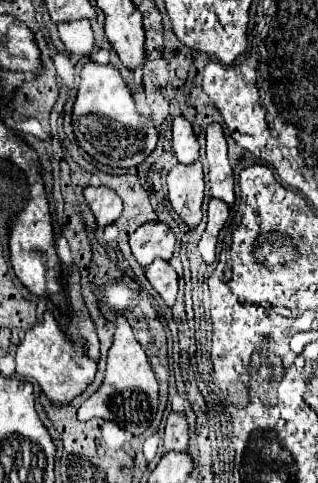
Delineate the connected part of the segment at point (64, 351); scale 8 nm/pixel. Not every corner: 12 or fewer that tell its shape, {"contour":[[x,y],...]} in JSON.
{"contour":[[45,313],[17,347],[17,375],[67,405],[95,379],[85,339]]}

